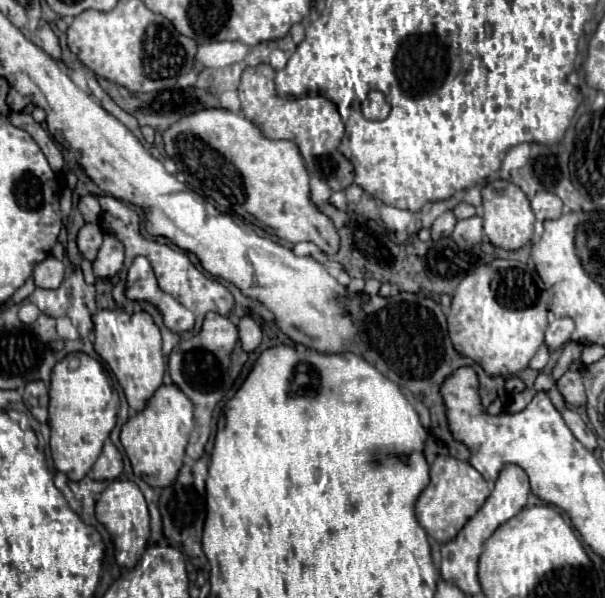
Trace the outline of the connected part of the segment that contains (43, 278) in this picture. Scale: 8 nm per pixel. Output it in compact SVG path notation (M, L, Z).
M48 256L34 268L34 282L38 288L58 288L64 278L64 264L54 256Z

